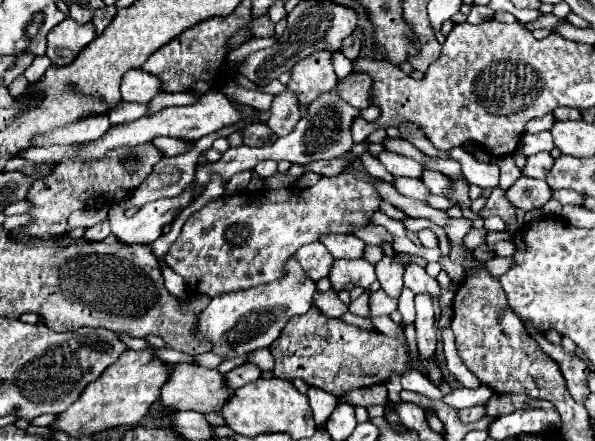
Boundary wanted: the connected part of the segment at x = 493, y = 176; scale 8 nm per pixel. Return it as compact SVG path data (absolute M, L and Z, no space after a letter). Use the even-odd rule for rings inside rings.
M465 148L449 150L449 154L463 166L463 174L471 184L477 184L481 188L495 188L499 184L499 168L495 164L477 162Z

